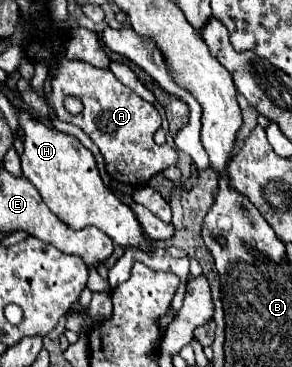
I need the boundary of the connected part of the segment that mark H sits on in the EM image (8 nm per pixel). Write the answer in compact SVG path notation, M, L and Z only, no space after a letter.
M16 109L16 115L24 131L24 153L20 155L22 175L32 181L50 211L72 229L84 229L88 225L94 225L122 247L152 251L144 233L140 231L140 223L136 223L136 215L132 215L132 209L118 201L114 193L102 183L94 155L76 137L46 127L28 111Z

